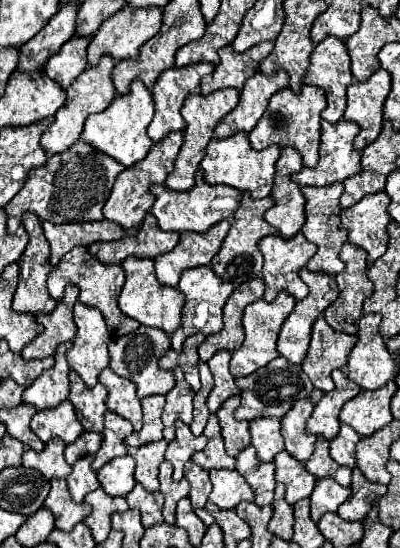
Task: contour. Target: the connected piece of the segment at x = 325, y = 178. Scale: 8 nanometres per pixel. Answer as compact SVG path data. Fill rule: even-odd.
M321 121L321 145L319 145L319 163L313 169L301 169L299 173L293 175L293 181L297 185L311 185L311 187L325 187L331 183L341 183L343 179L355 175L361 171L361 153L353 149L353 139L359 133L359 127L351 121L337 121L337 123L329 123L329 121Z

